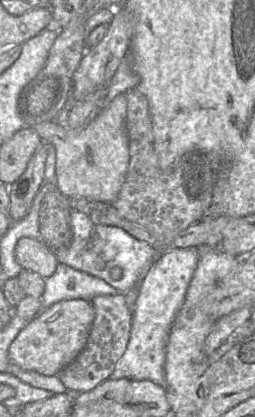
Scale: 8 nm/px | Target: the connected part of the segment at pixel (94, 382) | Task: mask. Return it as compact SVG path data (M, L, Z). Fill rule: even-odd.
M123 293L98 295L90 303L94 308L95 317L86 345L58 374L62 384L77 393L90 391L109 378L127 348L132 327L133 312L127 306Z

